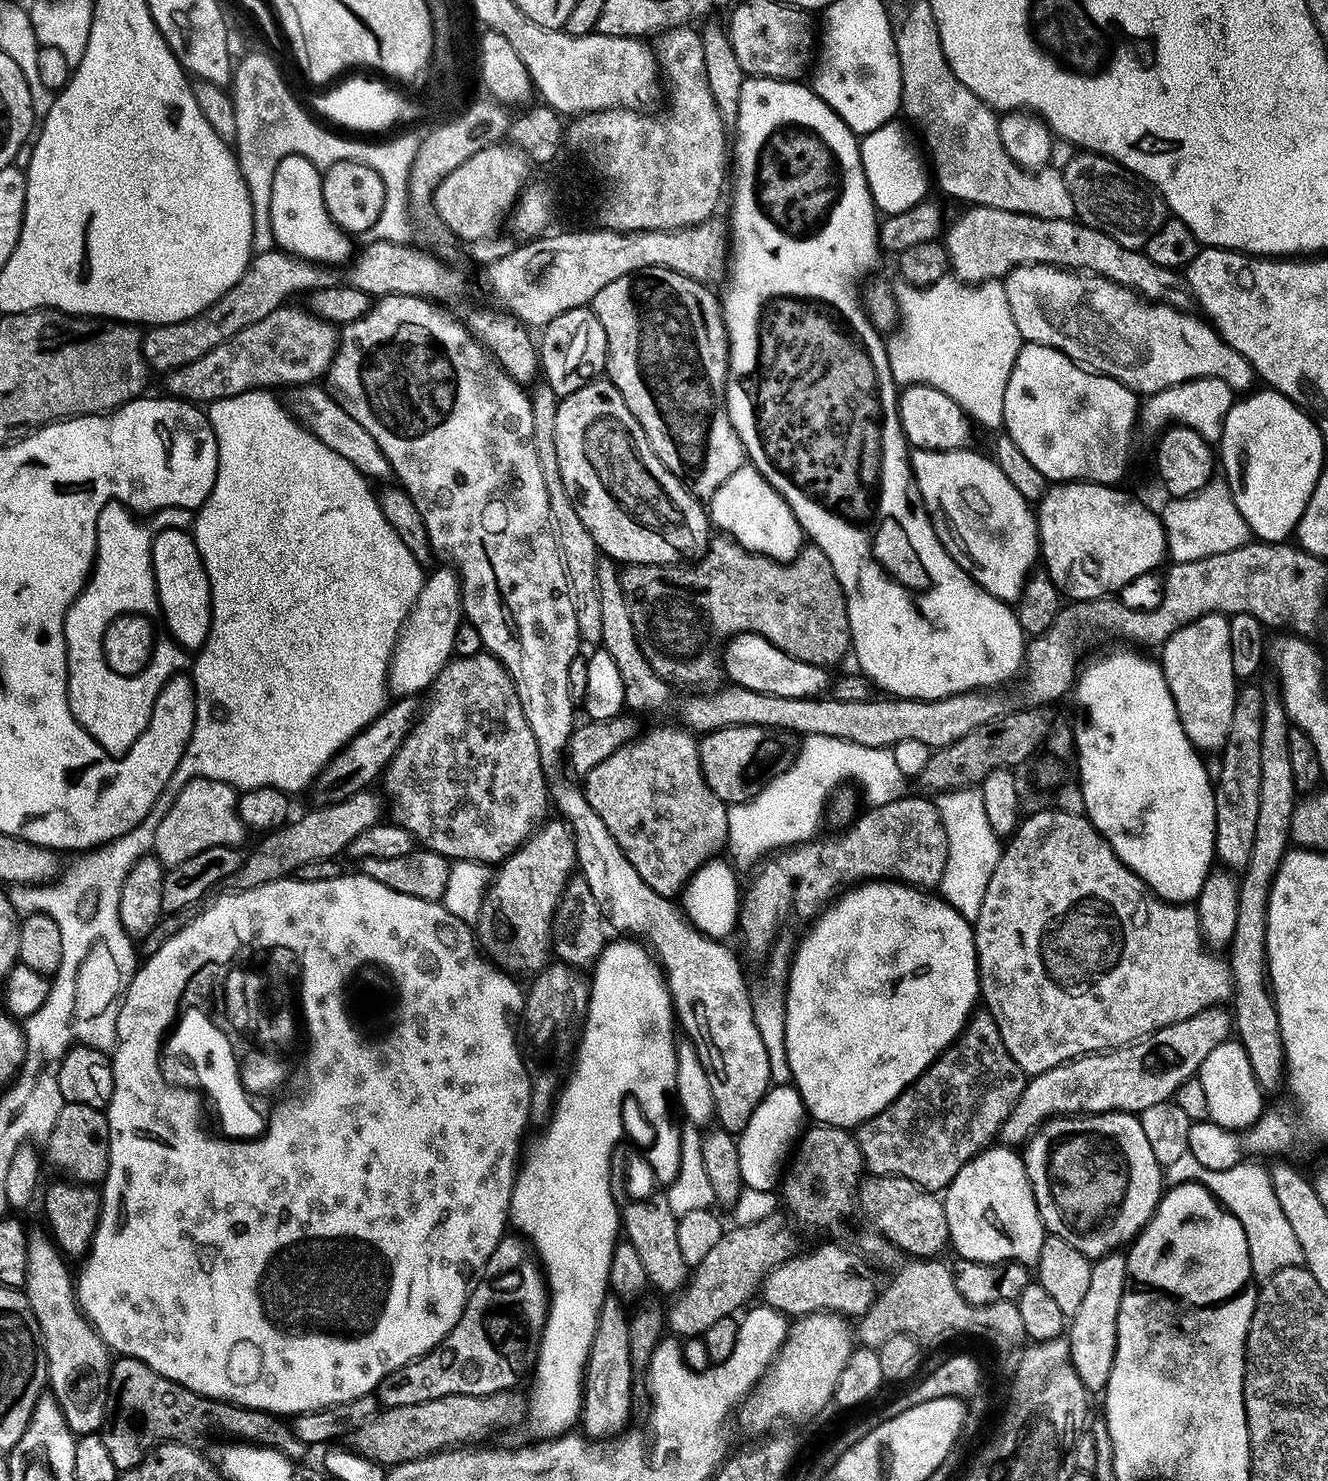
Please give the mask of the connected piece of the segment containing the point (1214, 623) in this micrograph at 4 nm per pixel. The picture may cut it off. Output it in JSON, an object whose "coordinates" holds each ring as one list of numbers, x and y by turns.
{"coordinates":[[1208,612,1197,620,1191,620,1182,626,1162,645,1158,663,1164,669,1166,686,1174,698,1174,706,1178,718,1182,722,1182,730,1186,730,1186,738,1201,753,1216,754,1223,749,1228,731,1230,718,1234,718,1234,702,1238,691,1238,677,1234,674,1234,661,1230,658,1230,626,1229,617,1222,612]]}

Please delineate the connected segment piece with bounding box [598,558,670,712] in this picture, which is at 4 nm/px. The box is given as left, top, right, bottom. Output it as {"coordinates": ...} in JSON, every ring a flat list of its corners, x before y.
{"coordinates":[[601,558,598,562,598,599,602,610,602,648,609,652,618,671,622,676,622,684,625,686,624,703,628,708,637,708,644,712,647,708,656,708,668,700,670,685,663,680,646,662,646,654,636,645,634,634,634,622,630,622,630,606,626,606,626,594,622,590,620,581,620,568,617,561]]}

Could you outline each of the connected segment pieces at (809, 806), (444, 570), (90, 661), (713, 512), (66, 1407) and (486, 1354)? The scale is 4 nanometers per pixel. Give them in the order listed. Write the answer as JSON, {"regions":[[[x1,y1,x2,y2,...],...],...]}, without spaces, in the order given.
{"regions":[[[810,735,803,737,798,756,788,767,781,769,779,775,774,776,762,791,752,800,746,803,731,804,727,814,727,853,737,869,749,870,764,857,787,847,795,847,798,843,807,843,817,835,822,814,826,812,831,794,848,780,854,779,860,782,866,794,866,804,869,807,886,805,896,801,907,793,908,778,902,774,902,770,895,764,894,754,891,748,864,747,858,743,838,738,829,739,826,735]],[[433,567,427,573,424,586,420,589,414,606,408,611,408,619,404,621,404,627,400,629,400,637,396,639,392,659,388,661,388,686,397,697,415,697,423,688,424,691,431,689,436,675,448,664,449,660,453,659,454,634,458,634,458,626,461,623,460,578,451,567]],[[111,500,106,506,102,506,96,527,96,561,92,563,92,574,82,591,76,595,76,603,68,608,72,616,67,613,64,615,64,620,72,620,72,690,68,693,68,705,76,721,86,731,92,728,90,738,100,751,117,758,126,755,134,742,138,742,150,722,158,694,183,669,180,667,186,657,185,650,176,641,172,639,168,646,162,646,160,642,154,642,150,638,150,632,148,638,144,638,144,648,136,648,136,656,132,656,132,648,106,648,104,628,116,612,122,612,120,621,126,623,142,623,150,616,162,616,156,593,155,572,152,569,153,535,164,528,187,529,193,523,194,516,187,508,162,508,147,517,148,524,143,524,140,520,143,519,137,518,132,509,119,500]],[[746,462,734,470,734,474,730,474,730,478,726,478,726,482,714,490,711,500,707,501,706,511,711,523,724,531,721,533,727,534,748,552,757,552,759,556,787,562,805,547,806,537,798,518,794,518,782,494,778,494,751,463]],[[33,1227,28,1234,26,1282,22,1291,28,1297,44,1343,51,1395,60,1403,70,1430,81,1437,100,1432,104,1427,108,1414,108,1379,112,1377,114,1360,92,1321,80,1311,74,1276,71,1271,68,1273,69,1261,51,1235,41,1228]],[[508,1234,498,1242,494,1254,490,1254,482,1275,484,1277,480,1281,477,1279,469,1291,462,1318,458,1318,454,1330,450,1330,450,1334,446,1334,446,1338,442,1338,442,1342,438,1342,438,1346,431,1348,427,1354,406,1362,406,1366,398,1366,398,1370,382,1378,374,1395,384,1408,414,1406,414,1402,434,1402,434,1398,446,1398,454,1394,485,1396,506,1392,515,1389,519,1385,516,1383,535,1369,550,1299,548,1282,541,1265,519,1235]]]}

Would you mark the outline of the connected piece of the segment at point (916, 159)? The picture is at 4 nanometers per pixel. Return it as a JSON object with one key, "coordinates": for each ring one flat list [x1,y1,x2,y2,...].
{"coordinates":[[876,128,865,140,863,137,859,141,859,146,868,189,881,213,905,212,929,195,930,172,925,157,922,152,920,157,920,152,916,149,915,142,908,137,906,129]]}

